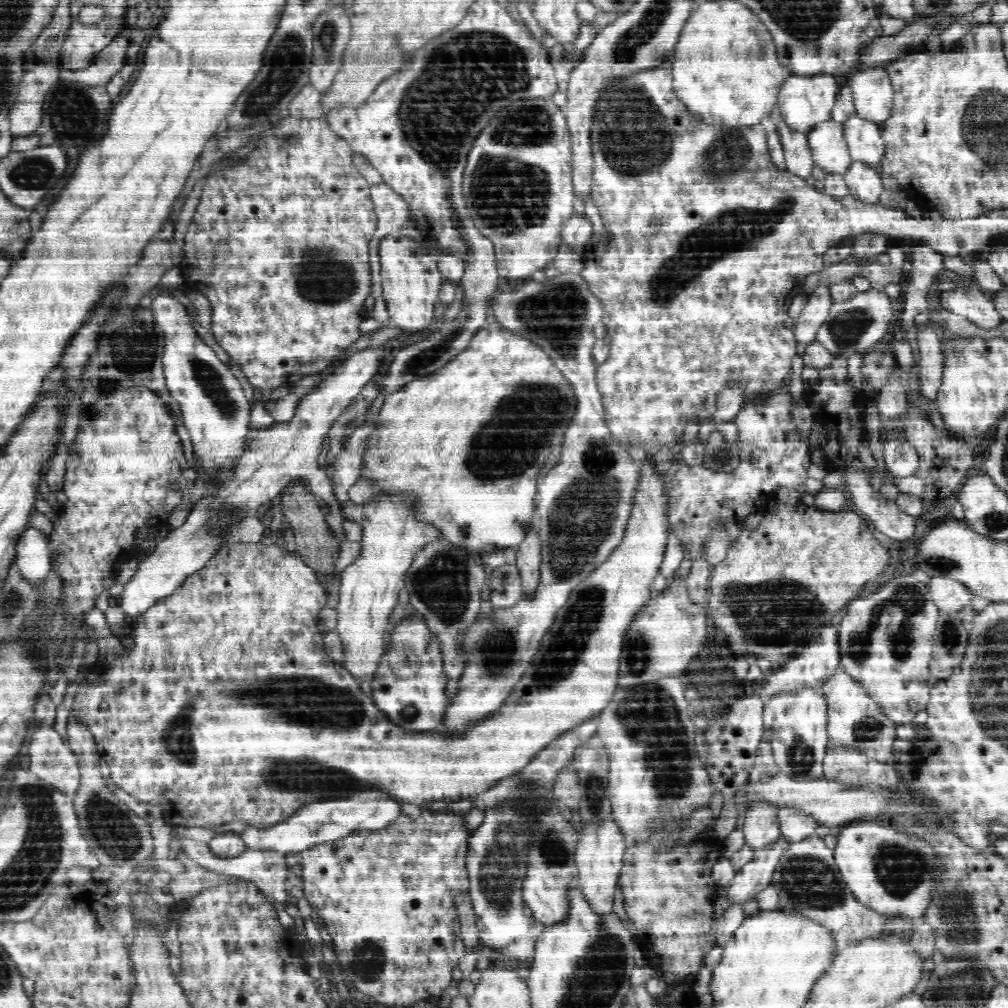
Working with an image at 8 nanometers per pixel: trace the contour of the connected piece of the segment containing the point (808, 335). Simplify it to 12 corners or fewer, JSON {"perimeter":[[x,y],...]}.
{"perimeter":[[820,285],[808,295],[794,320],[796,343],[816,341],[832,303],[830,286]]}

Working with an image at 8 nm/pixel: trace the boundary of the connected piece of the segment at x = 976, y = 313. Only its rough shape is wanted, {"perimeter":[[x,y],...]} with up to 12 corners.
{"perimeter":[[971,286],[939,294],[939,309],[990,330],[1003,316],[985,292]]}

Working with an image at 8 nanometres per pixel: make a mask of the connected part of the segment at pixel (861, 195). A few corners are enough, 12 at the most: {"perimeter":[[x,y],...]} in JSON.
{"perimeter":[[853,161],[844,174],[850,195],[878,203],[885,190],[876,168]]}

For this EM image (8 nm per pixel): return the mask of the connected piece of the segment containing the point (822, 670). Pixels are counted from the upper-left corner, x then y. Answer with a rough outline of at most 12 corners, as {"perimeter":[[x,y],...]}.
{"perimeter":[[838,626],[818,638],[784,670],[768,676],[762,700],[794,688],[822,689],[841,670]]}

